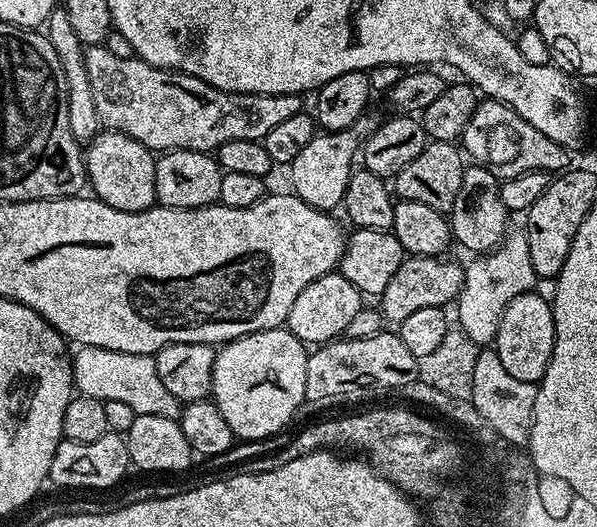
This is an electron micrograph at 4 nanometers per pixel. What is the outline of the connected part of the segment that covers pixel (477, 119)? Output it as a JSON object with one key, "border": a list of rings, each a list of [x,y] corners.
{"border":[[[492,99],[482,100],[478,104],[465,128],[464,141],[464,152],[470,158],[473,156],[472,160],[476,164],[491,171],[499,179],[523,175],[527,171],[557,175],[571,165],[570,150],[566,146],[547,139],[543,131],[535,131],[535,127],[531,127],[531,123],[527,123],[527,119],[523,119],[511,107]]]}

